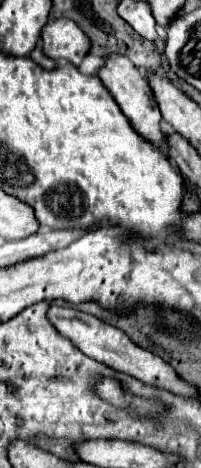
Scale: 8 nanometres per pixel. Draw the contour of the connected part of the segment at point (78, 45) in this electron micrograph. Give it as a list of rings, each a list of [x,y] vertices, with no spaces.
[[[69,18],[49,22],[43,28],[41,38],[43,38],[43,52],[49,58],[69,60],[75,66],[79,66],[87,56],[87,52],[91,50],[91,40]]]

